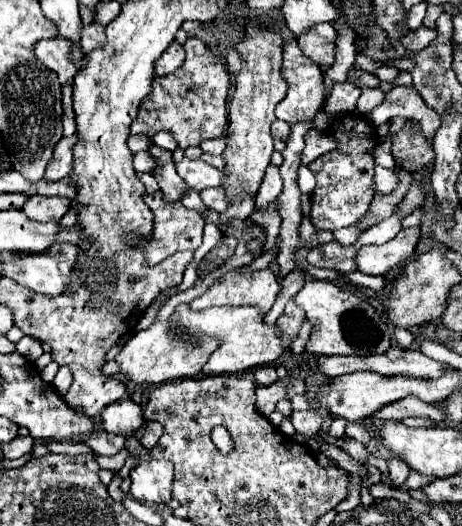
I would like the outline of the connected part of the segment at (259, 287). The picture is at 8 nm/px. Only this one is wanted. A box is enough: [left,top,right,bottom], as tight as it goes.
[190,270,280,314]

